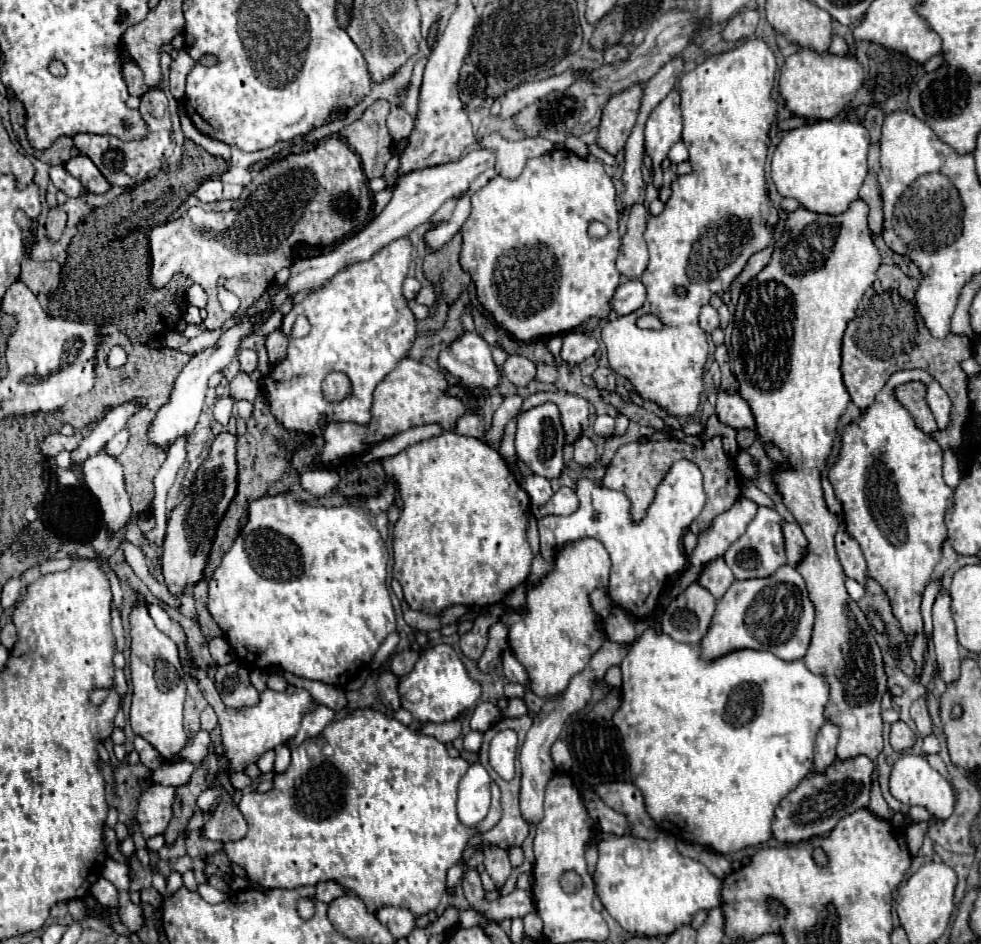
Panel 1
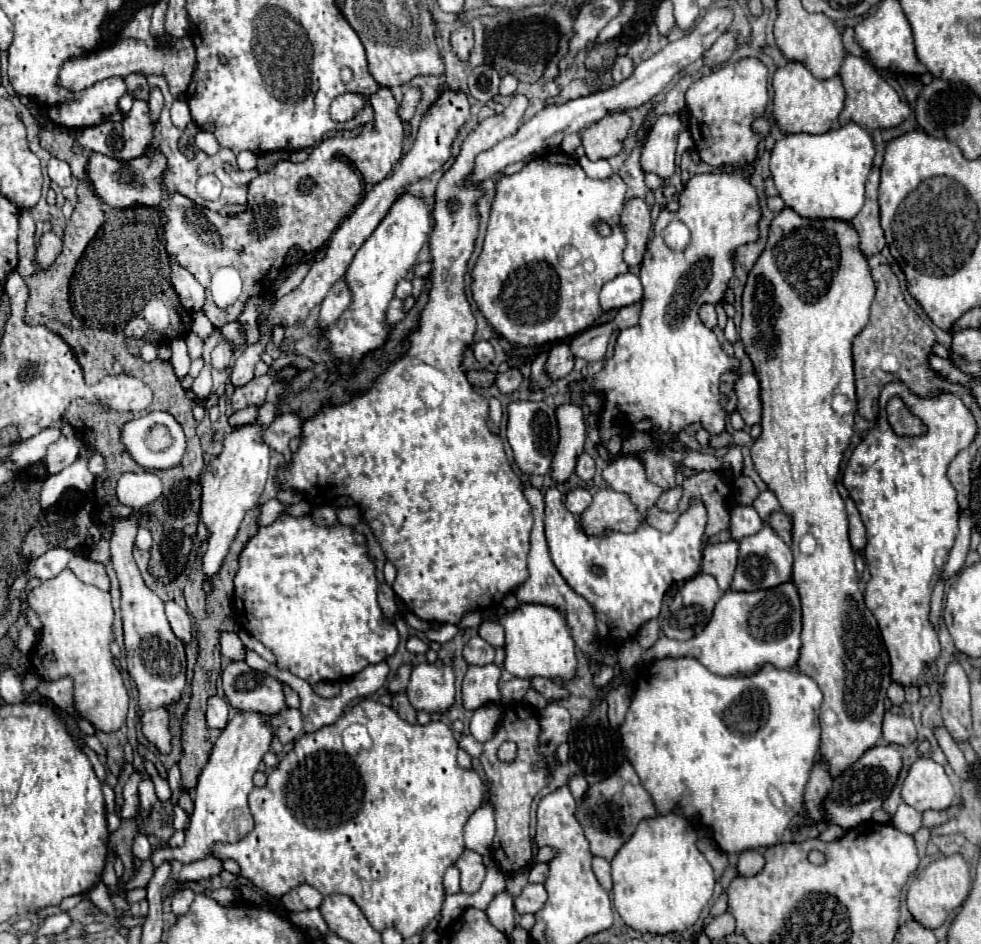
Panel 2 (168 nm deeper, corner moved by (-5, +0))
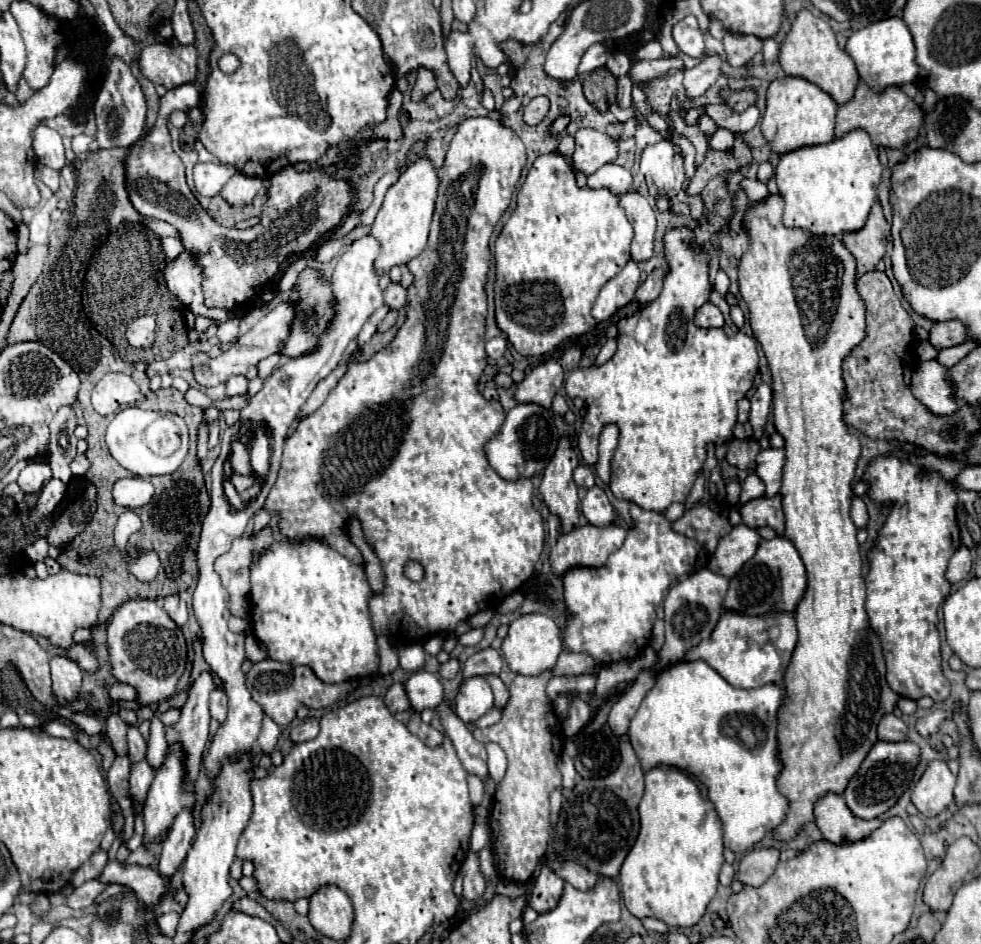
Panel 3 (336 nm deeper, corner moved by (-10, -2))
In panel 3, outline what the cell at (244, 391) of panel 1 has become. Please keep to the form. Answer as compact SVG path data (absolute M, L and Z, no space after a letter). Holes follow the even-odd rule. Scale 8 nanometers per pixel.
M281 302L265 318L261 318L247 334L239 336L239 340L235 344L231 344L221 356L211 358L207 352L195 354L193 356L193 378L195 378L195 382L201 386L217 386L221 382L227 382L227 378L231 378L235 374L245 374L249 370L249 366L255 366L259 360L263 360L263 358L267 358L279 350L279 344L289 334L289 326L291 326L293 318L295 318L293 304Z

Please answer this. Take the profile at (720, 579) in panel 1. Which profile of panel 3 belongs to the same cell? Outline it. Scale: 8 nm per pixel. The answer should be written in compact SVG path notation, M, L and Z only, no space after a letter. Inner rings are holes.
M739 524L725 538L721 538L715 554L709 560L709 568L727 578L735 576L735 572L757 552L761 536L757 530Z

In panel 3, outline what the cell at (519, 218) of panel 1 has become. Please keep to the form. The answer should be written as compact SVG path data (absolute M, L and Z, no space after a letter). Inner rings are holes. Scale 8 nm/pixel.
M539 156L517 194L517 208L495 242L495 268L503 278L503 284L495 288L495 318L513 348L523 356L543 356L569 338L589 334L595 328L591 306L603 284L615 278L631 258L631 240L633 228L619 206L619 196L607 188L577 188L563 156Z

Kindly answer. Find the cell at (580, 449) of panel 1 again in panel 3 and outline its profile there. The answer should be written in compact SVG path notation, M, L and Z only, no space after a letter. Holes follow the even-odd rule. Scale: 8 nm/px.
M585 464L577 466L575 472L573 472L573 480L577 486L583 486L583 488L591 488L595 484L595 476L593 476L593 470Z

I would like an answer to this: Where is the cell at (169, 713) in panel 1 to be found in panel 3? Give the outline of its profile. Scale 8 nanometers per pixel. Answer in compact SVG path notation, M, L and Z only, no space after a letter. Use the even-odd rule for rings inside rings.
M136 598L121 604L107 626L107 648L111 664L109 672L119 682L135 686L139 696L145 696L145 704L161 702L175 692L187 658L185 638L181 628L156 600Z

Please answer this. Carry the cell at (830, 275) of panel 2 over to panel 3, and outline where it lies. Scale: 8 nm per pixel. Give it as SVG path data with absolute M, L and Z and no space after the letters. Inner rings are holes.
M769 194L761 202L751 202L751 206L745 210L743 228L749 236L749 248L739 260L739 276L737 278L739 278L741 296L747 302L747 308L749 308L749 314L751 314L749 322L751 322L753 334L761 342L763 352L765 352L767 362L769 362L769 370L773 374L773 420L775 420L777 432L785 438L787 462L785 462L785 468L783 468L783 484L781 484L781 490L779 490L783 494L785 538L789 538L793 542L793 546L797 548L797 552L799 552L799 556L805 564L807 580L809 580L807 582L807 592L805 592L803 600L799 602L797 610L795 610L799 640L797 640L797 646L793 650L791 662L789 662L785 678L783 678L785 698L783 698L783 704L779 708L779 726L777 726L779 760L781 760L781 766L783 766L783 772L779 772L777 788L779 788L779 792L783 792L783 796L787 796L789 812L783 818L783 824L779 824L779 828L775 828L773 838L787 842L787 840L793 840L805 824L815 820L813 804L817 800L821 800L827 792L833 792L833 794L843 794L845 792L847 782L859 770L863 758L867 756L867 752L877 742L877 724L879 724L879 720L887 712L893 712L899 696L887 686L881 642L879 642L877 634L871 630L869 618L867 618L867 612L865 612L865 582L863 582L863 576L861 576L859 544L857 544L857 538L855 538L857 536L857 526L853 524L851 514L849 514L851 500L853 500L851 482L853 482L853 476L855 476L855 466L857 466L857 458L861 454L861 446L859 446L857 436L849 434L847 424L843 422L843 388L845 388L845 380L841 376L841 362L851 352L851 348L861 344L861 340L865 338L865 306L863 306L863 302L857 294L857 288L855 288L855 258L851 256L851 252L847 252L847 248L843 246L843 242L837 236L813 236L813 234L807 234L805 230L785 228L783 222L781 222L781 216L783 216L783 198L775 196L775 194Z

